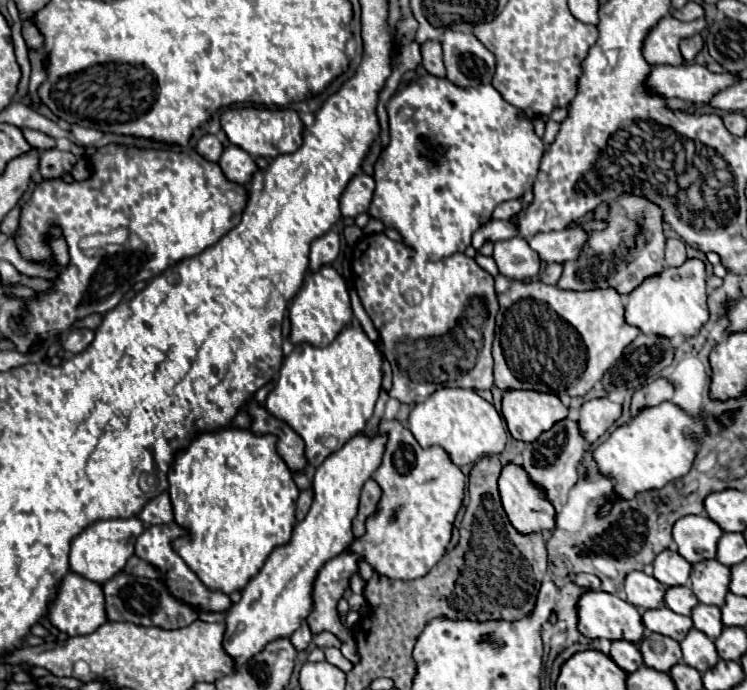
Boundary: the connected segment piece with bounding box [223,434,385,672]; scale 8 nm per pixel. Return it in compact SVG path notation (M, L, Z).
M357 434L347 444L343 444L343 448L339 448L337 452L327 456L327 460L315 470L315 476L313 476L313 506L309 508L307 516L303 518L303 522L299 522L293 528L291 540L283 548L279 546L271 552L271 556L267 558L267 562L263 564L259 574L255 578L251 578L251 582L245 586L241 600L237 604L233 604L231 610L225 614L225 620L223 620L225 622L223 648L233 658L235 672L239 670L239 666L249 662L259 652L263 652L263 648L271 640L277 640L281 636L289 638L307 620L307 616L311 614L311 608L313 608L315 576L319 574L319 570L323 568L323 564L327 560L331 560L331 558L335 558L343 552L351 552L349 550L349 546L353 542L351 520L357 514L359 494L361 494L361 488L363 488L365 480L379 468L383 450L385 450L385 436L367 438L367 436Z

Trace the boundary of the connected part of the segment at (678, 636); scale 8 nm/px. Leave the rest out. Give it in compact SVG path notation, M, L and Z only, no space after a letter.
M655 608L655 610L645 610L643 612L643 624L647 630L669 636L677 642L687 636L687 632L693 628L693 620L689 616L681 616L671 612L669 608Z

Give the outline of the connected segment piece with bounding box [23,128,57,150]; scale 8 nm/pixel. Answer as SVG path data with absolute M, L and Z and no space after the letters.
M23 130L23 136L27 138L27 142L33 146L33 148L39 148L39 150L47 150L47 148L55 148L55 138L43 134L43 132L37 132L37 130Z

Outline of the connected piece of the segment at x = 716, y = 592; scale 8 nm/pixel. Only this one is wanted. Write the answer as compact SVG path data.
M703 560L693 564L691 570L691 590L703 604L723 606L723 600L729 592L731 570L717 560Z

